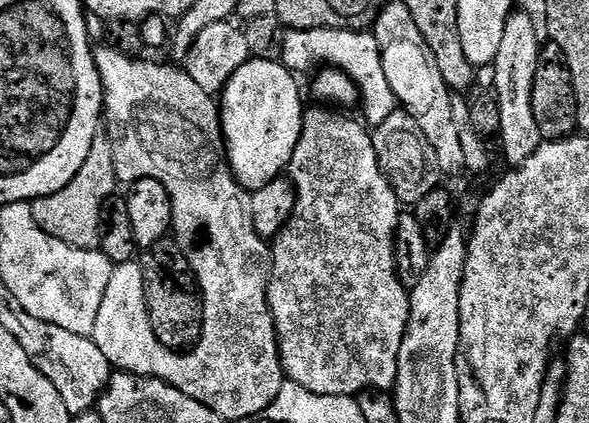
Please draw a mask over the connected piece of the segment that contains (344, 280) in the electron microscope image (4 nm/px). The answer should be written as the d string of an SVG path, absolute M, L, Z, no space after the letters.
M330 107L314 108L318 109L307 108L303 112L300 139L296 143L296 151L292 151L292 159L288 166L288 176L296 191L296 207L292 211L292 219L288 219L288 223L272 241L274 262L268 283L268 303L272 311L274 330L278 333L278 350L282 356L283 374L316 395L357 398L358 394L366 389L393 390L396 383L400 347L404 343L410 318L410 294L402 280L398 278L394 258L394 236L400 216L400 202L376 159L376 147L371 130L361 120L353 121L345 112L335 111Z

